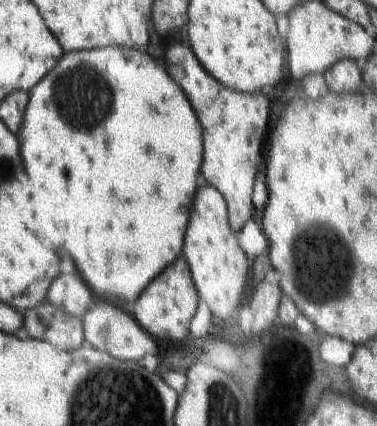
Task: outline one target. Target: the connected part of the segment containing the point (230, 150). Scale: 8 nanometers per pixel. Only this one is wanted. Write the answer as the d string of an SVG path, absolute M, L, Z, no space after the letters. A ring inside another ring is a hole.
M163 41L163 43L168 75L184 91L202 127L204 157L202 157L200 173L208 184L224 196L230 227L238 234L244 227L244 223L252 219L254 208L252 193L261 155L260 149L263 149L260 143L265 138L264 133L268 127L270 103L261 91L240 93L224 87L202 67L186 42Z

